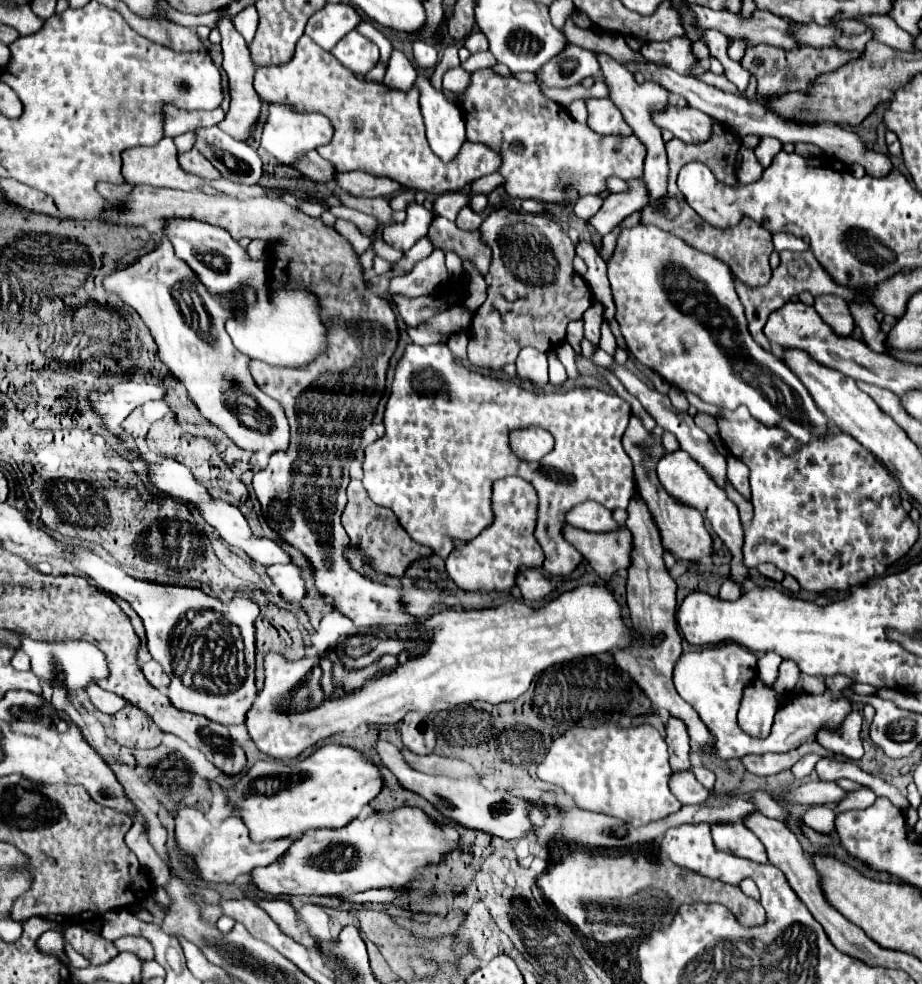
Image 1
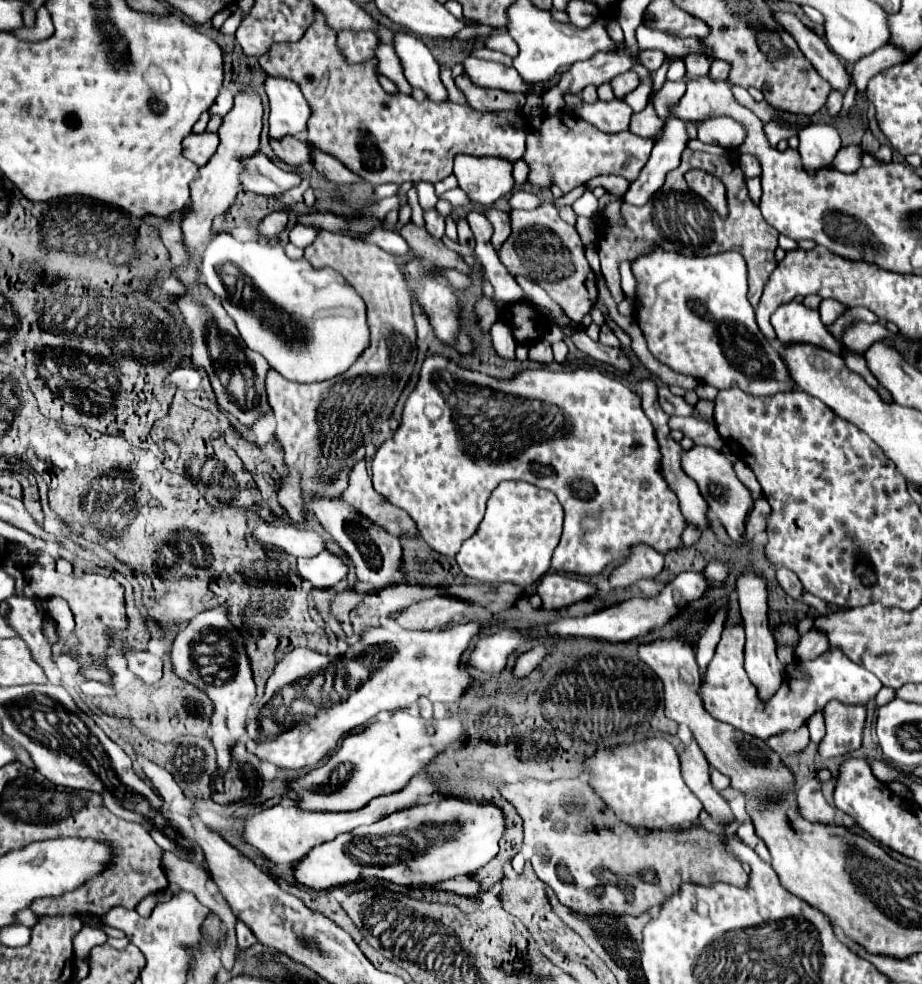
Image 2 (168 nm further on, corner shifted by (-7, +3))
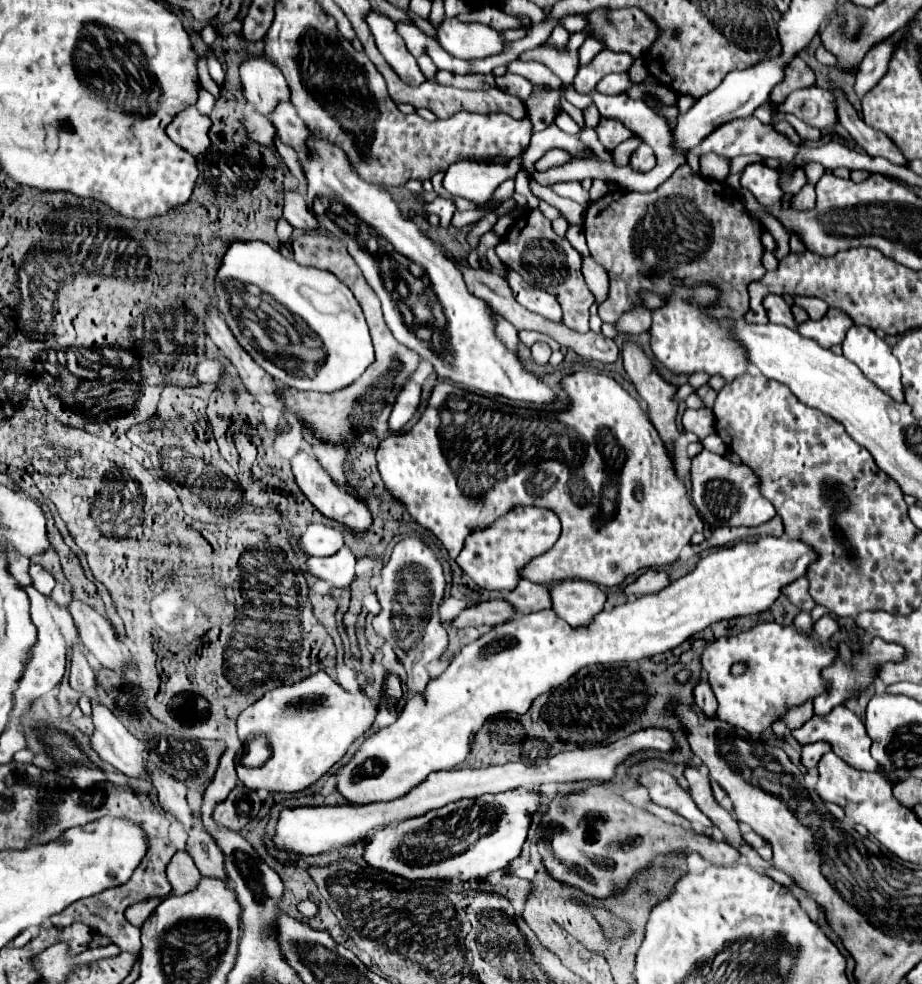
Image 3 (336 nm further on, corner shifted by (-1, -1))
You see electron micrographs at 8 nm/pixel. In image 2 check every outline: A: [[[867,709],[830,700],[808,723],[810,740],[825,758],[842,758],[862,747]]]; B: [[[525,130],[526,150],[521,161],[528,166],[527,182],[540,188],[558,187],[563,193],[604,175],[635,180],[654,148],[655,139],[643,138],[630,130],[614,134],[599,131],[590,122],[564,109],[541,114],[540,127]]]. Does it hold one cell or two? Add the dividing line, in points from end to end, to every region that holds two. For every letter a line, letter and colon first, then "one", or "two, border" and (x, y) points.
A: two, border (822, 710), (825, 733), (818, 747)
B: one

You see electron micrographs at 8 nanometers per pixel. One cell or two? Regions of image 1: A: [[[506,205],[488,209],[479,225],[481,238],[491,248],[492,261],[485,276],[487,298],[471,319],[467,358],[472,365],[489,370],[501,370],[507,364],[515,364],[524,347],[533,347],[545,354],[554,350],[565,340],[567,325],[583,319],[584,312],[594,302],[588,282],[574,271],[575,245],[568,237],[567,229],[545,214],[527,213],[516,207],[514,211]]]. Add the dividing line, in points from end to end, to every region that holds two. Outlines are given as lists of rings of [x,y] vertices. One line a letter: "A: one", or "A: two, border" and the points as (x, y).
A: one

